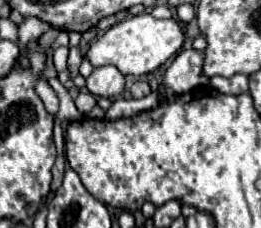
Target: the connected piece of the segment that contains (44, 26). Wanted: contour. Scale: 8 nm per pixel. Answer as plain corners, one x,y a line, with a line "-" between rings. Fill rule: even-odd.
23,17
23,21
19,23
17,31
19,31
19,41
23,45
31,45
35,43
35,39
39,39
41,33
49,31
51,25
49,23
43,23
41,19
35,19
35,17

